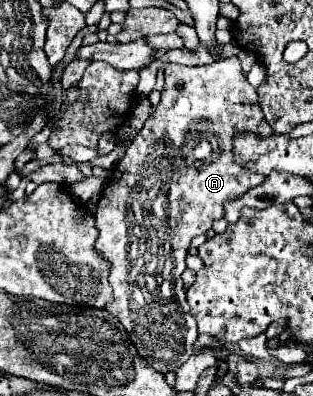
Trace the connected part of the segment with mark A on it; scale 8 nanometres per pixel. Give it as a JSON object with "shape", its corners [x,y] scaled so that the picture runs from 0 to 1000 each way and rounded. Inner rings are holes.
{"shape":[[[757,144],[636,169],[534,164],[514,260],[502,280],[463,306],[457,326],[431,341],[431,351],[406,371],[399,396],[367,417],[323,487],[323,508],[304,538],[304,568],[316,578],[304,634],[355,664],[348,715],[361,725],[361,760],[342,765],[335,780],[393,816],[444,896],[521,947],[534,937],[559,942],[617,896],[617,876],[636,851],[629,816],[604,790],[591,760],[578,705],[578,689],[597,679],[591,654],[604,644],[597,629],[610,619],[610,604],[649,593],[661,578],[674,578],[674,563],[687,553],[712,548],[725,508],[834,462],[827,442],[802,437],[738,402],[744,321],[802,326],[827,341],[872,336],[840,301],[821,230],[808,215],[796,215]],[[463,740],[476,765],[470,801],[482,806],[482,831],[495,831],[508,846],[463,846]]]}

